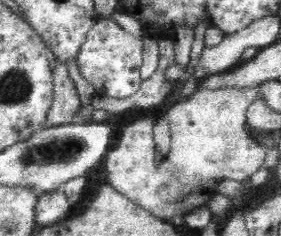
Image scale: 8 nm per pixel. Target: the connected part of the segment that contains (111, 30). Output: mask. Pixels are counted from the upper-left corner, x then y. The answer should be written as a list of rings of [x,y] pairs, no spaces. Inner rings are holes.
[[[95,19],[95,25],[87,34],[84,45],[80,47],[76,65],[82,77],[94,86],[95,93],[116,99],[128,97],[140,89],[142,67],[142,46],[132,33],[124,30],[115,20]]]

